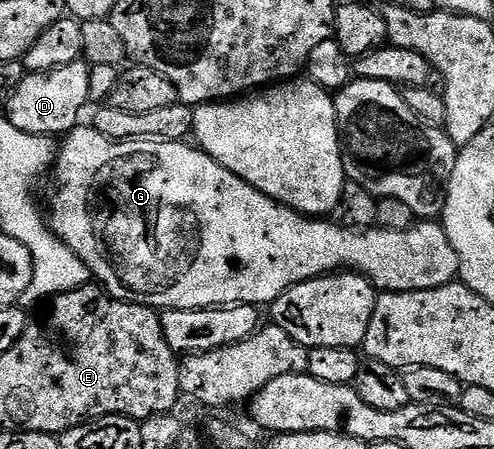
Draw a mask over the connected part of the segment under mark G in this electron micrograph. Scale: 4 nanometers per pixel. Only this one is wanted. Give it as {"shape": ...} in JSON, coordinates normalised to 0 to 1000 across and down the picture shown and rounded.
{"shape":[[[160,278],[123,312],[121,334],[105,374],[105,390],[117,396],[117,428],[101,452],[97,503],[119,532],[130,535],[174,586],[184,615],[211,641],[217,657],[247,666],[255,675],[287,675],[294,684],[314,688],[405,688],[407,684],[464,684],[478,675],[512,675],[516,679],[553,677],[591,635],[626,621],[646,621],[650,612],[674,612],[698,599],[709,608],[735,612],[767,650],[785,648],[864,648],[921,628],[927,610],[927,566],[907,537],[907,519],[887,492],[846,492],[836,506],[816,514],[781,514],[775,506],[755,510],[719,510],[706,501],[682,506],[660,497],[658,486],[605,479],[589,461],[561,452],[551,439],[526,430],[502,403],[478,394],[453,367],[437,361],[427,345],[397,330],[381,330],[362,316],[340,318],[310,310],[221,310],[200,296],[188,278]]]}

